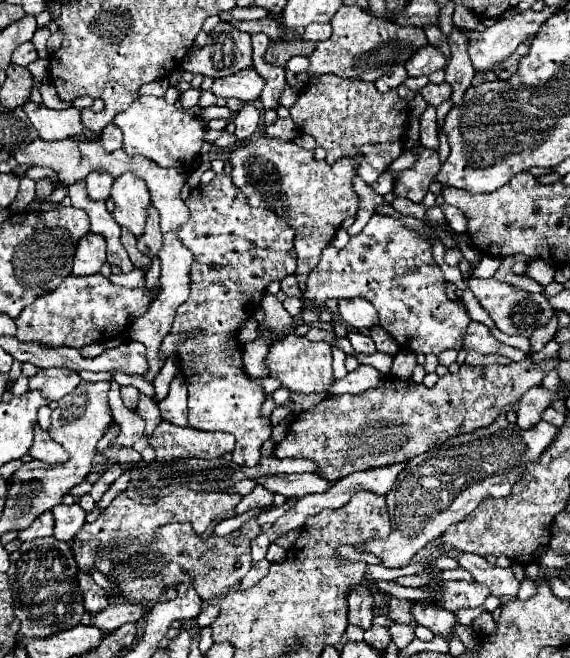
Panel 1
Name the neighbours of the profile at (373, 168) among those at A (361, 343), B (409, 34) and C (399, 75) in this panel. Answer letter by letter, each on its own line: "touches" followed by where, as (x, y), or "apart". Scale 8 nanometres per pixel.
A: apart
B: touches (343, 77)
C: touches (382, 91)

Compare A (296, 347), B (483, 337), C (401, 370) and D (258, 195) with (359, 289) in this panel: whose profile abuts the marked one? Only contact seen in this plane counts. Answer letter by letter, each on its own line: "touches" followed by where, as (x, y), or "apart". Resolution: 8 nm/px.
A: apart
B: touches (464, 333)
C: touches (409, 350)
D: touches (319, 259)

